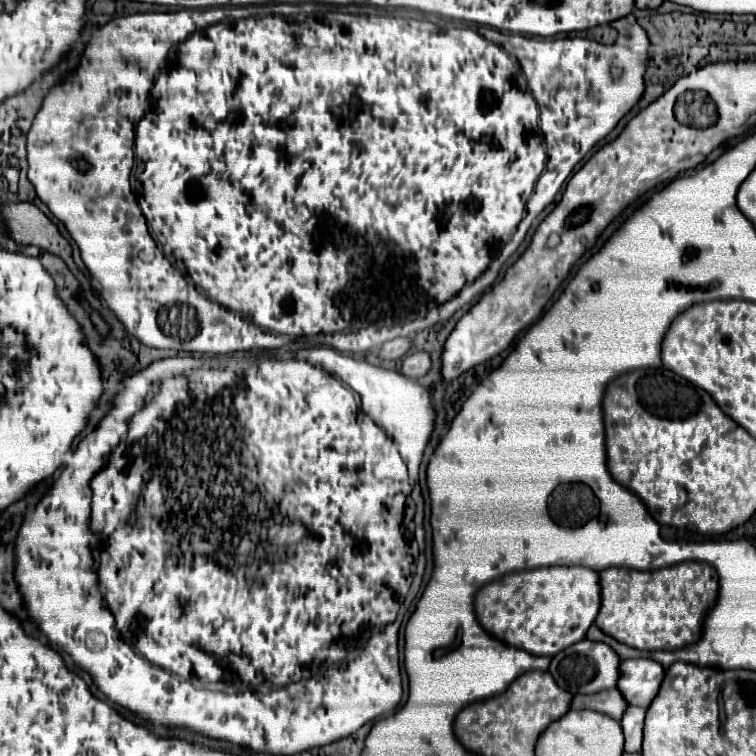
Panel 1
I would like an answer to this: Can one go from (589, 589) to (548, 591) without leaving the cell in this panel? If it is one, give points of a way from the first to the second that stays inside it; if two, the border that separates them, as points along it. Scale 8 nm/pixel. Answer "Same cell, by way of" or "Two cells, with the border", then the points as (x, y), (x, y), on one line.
Same cell, by way of (582, 587), (567, 598)

